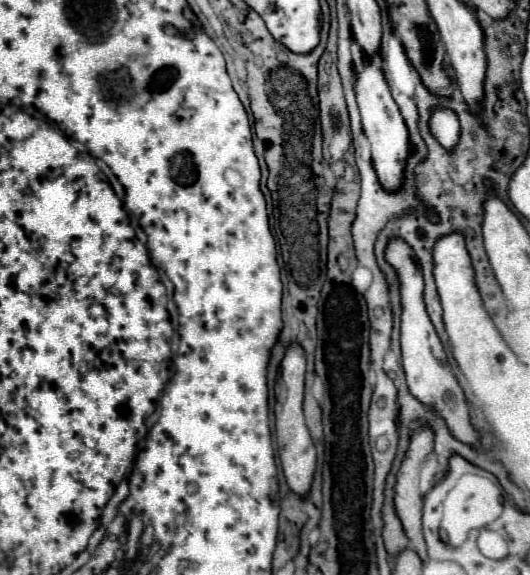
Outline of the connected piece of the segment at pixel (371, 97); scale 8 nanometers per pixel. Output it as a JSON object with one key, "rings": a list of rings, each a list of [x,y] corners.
{"rings":[[[364,59],[364,69],[360,73],[356,73],[354,91],[356,91],[360,115],[362,115],[364,133],[368,137],[368,141],[372,143],[372,163],[378,173],[378,181],[384,187],[384,191],[396,193],[404,183],[406,159],[412,153],[412,143],[408,137],[408,127],[404,123],[404,117],[390,95],[390,89],[388,89],[388,83],[386,83],[382,71],[376,67],[374,61]]]}

